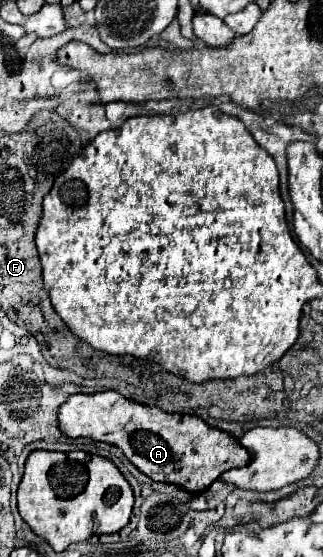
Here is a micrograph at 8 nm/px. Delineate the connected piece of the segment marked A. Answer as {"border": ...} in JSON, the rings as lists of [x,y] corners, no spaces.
{"border":[[[97,392],[97,394],[73,394],[69,396],[57,412],[57,420],[59,420],[59,430],[69,436],[69,438],[77,438],[77,436],[87,436],[91,440],[97,442],[107,442],[113,444],[117,448],[123,450],[123,454],[143,472],[147,474],[151,480],[155,482],[171,482],[177,484],[189,492],[203,492],[205,488],[211,486],[211,482],[215,482],[225,470],[231,468],[241,468],[243,464],[249,462],[249,452],[239,446],[239,440],[229,438],[227,432],[221,432],[217,428],[207,426],[205,422],[201,422],[197,416],[175,416],[175,414],[167,414],[163,410],[151,408],[151,406],[143,406],[139,402],[133,402],[125,396],[121,396],[119,392]]]}

